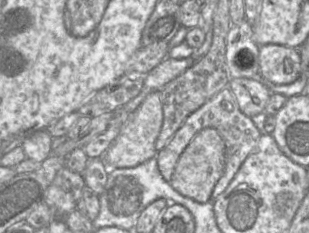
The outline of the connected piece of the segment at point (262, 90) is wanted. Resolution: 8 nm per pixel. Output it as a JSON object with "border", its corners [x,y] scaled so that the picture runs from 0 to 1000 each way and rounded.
{"border":[[[748,335],[738,373],[803,502],[848,485],[880,403],[848,339]]]}

